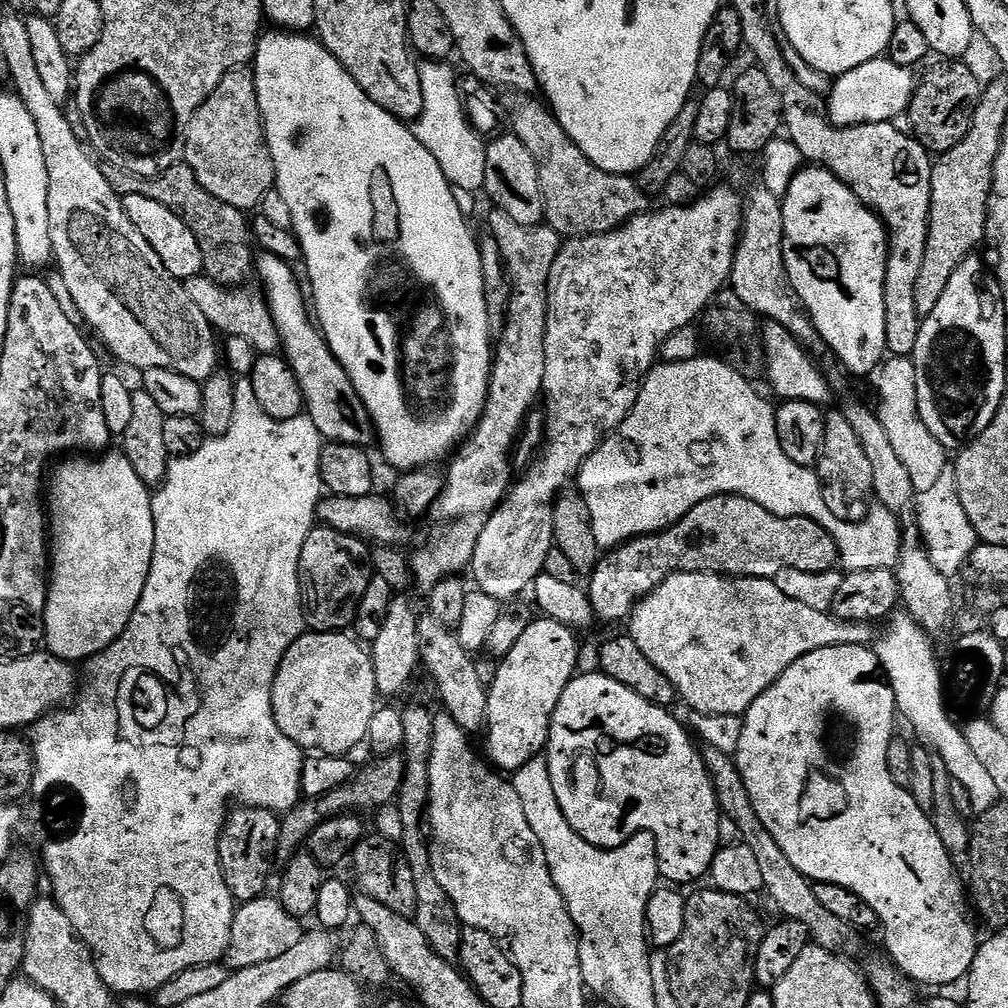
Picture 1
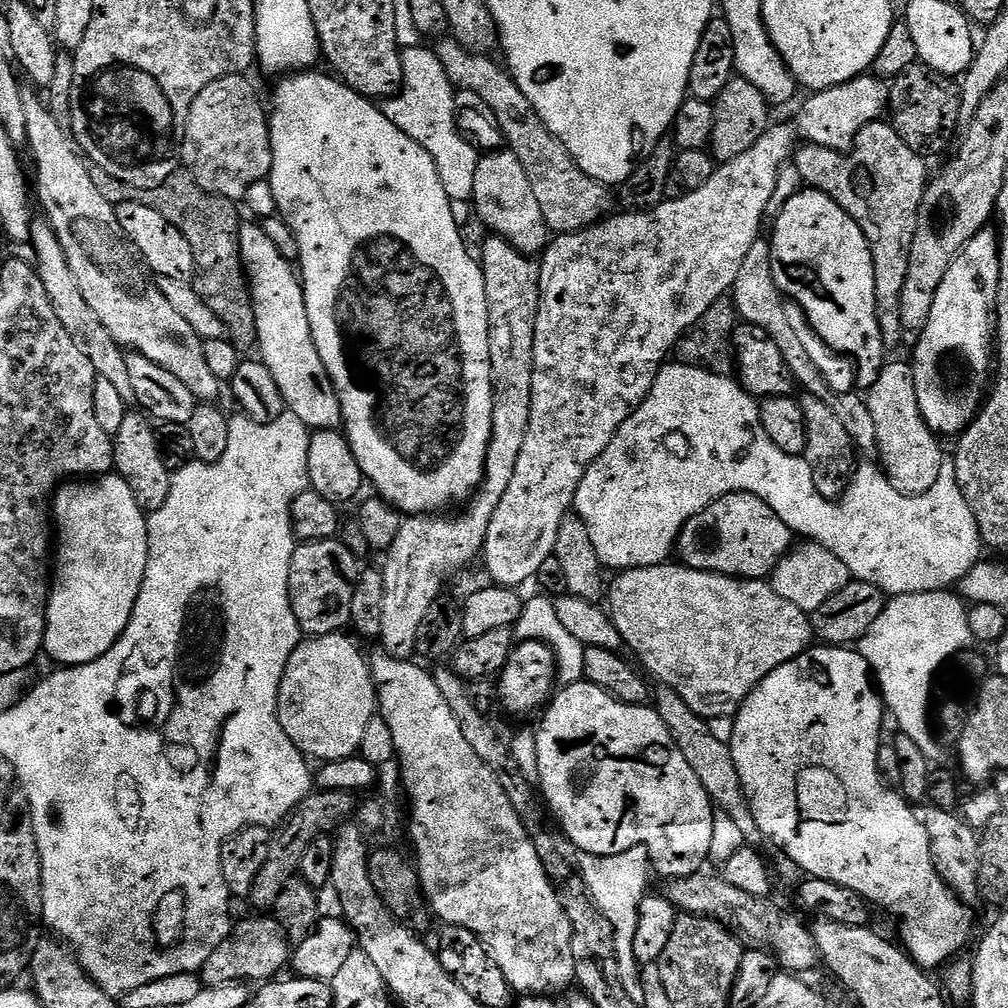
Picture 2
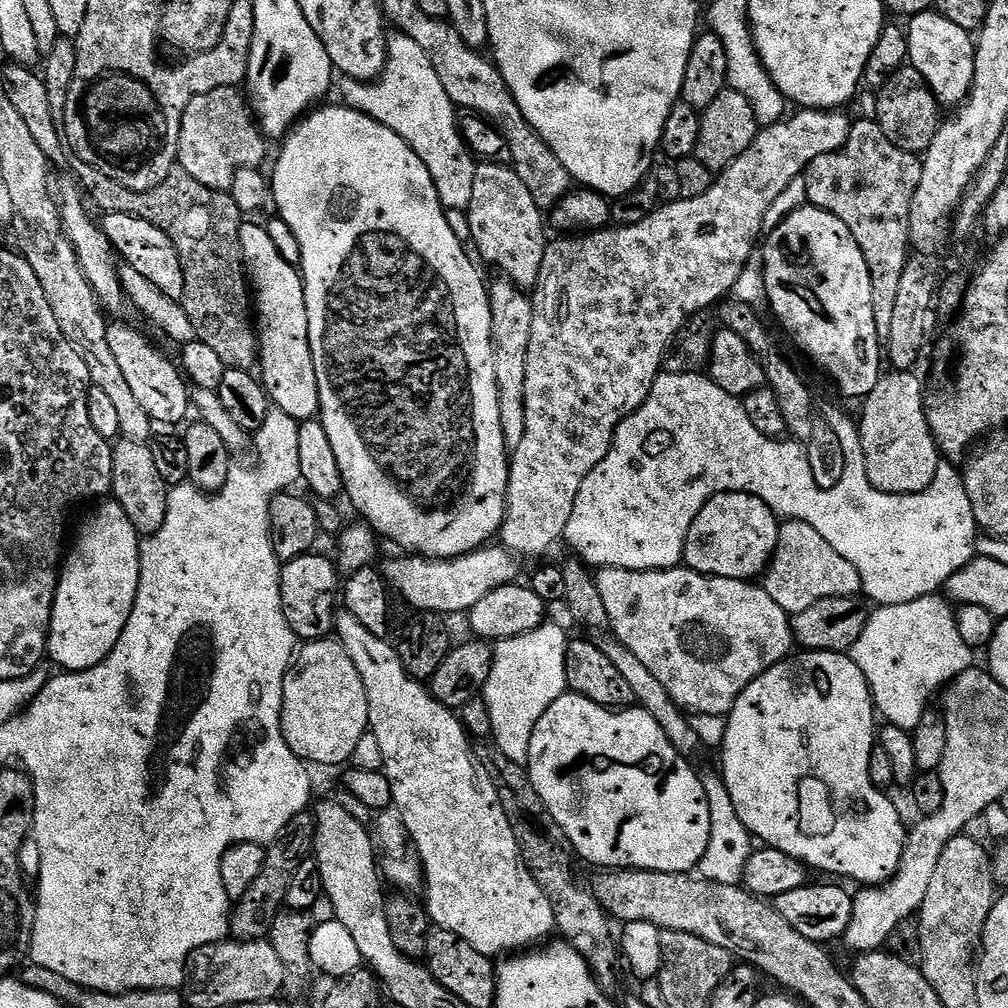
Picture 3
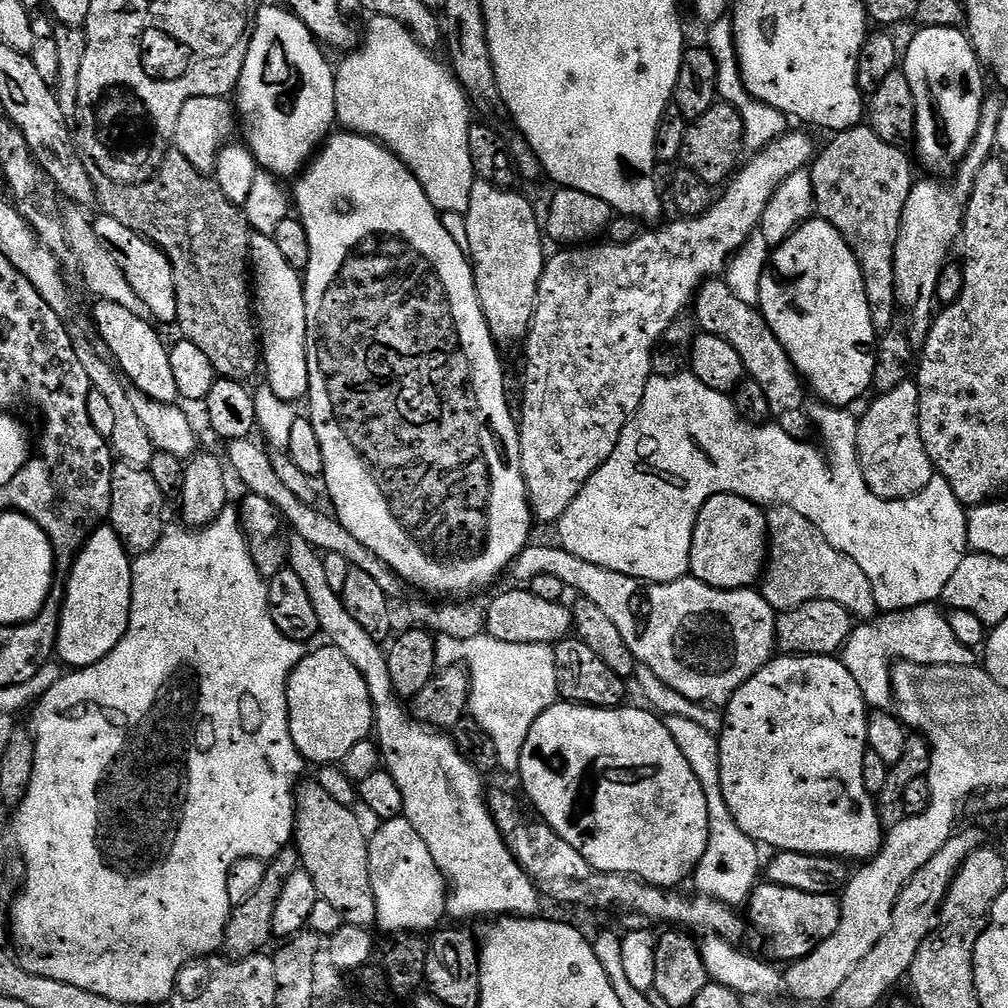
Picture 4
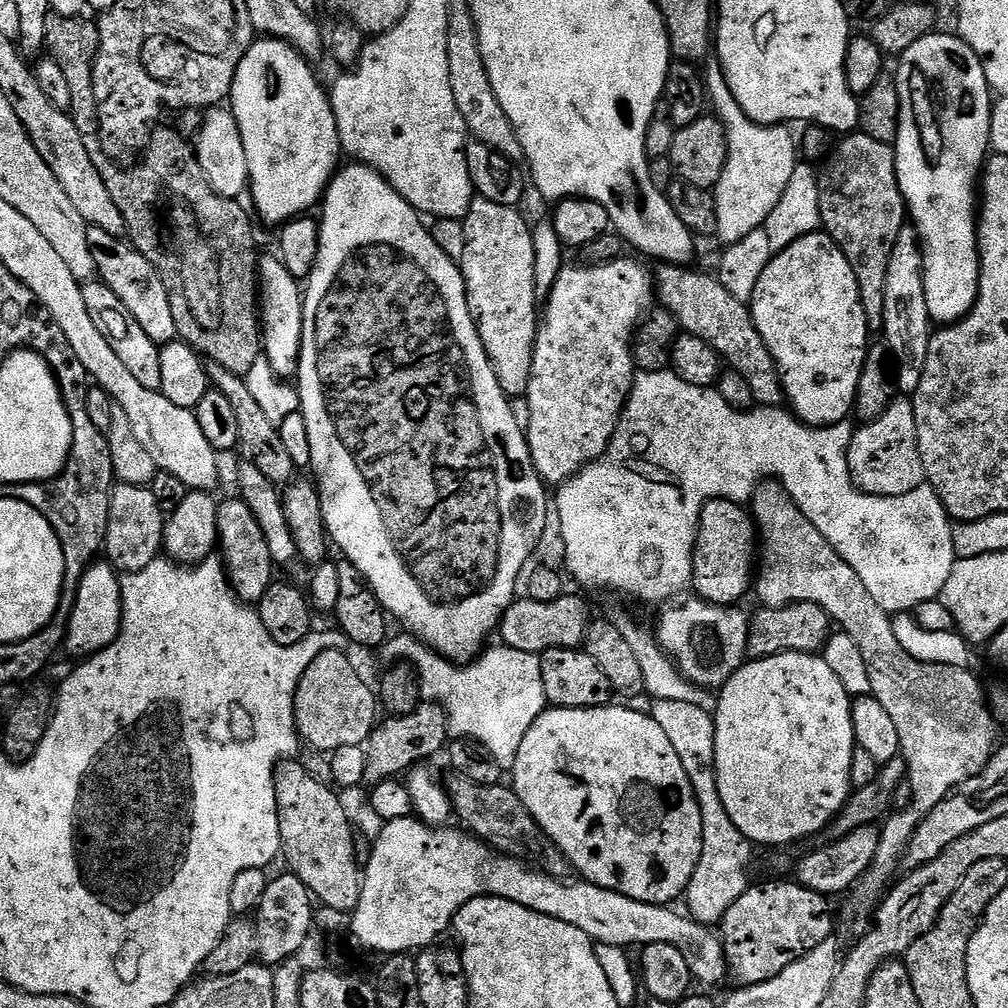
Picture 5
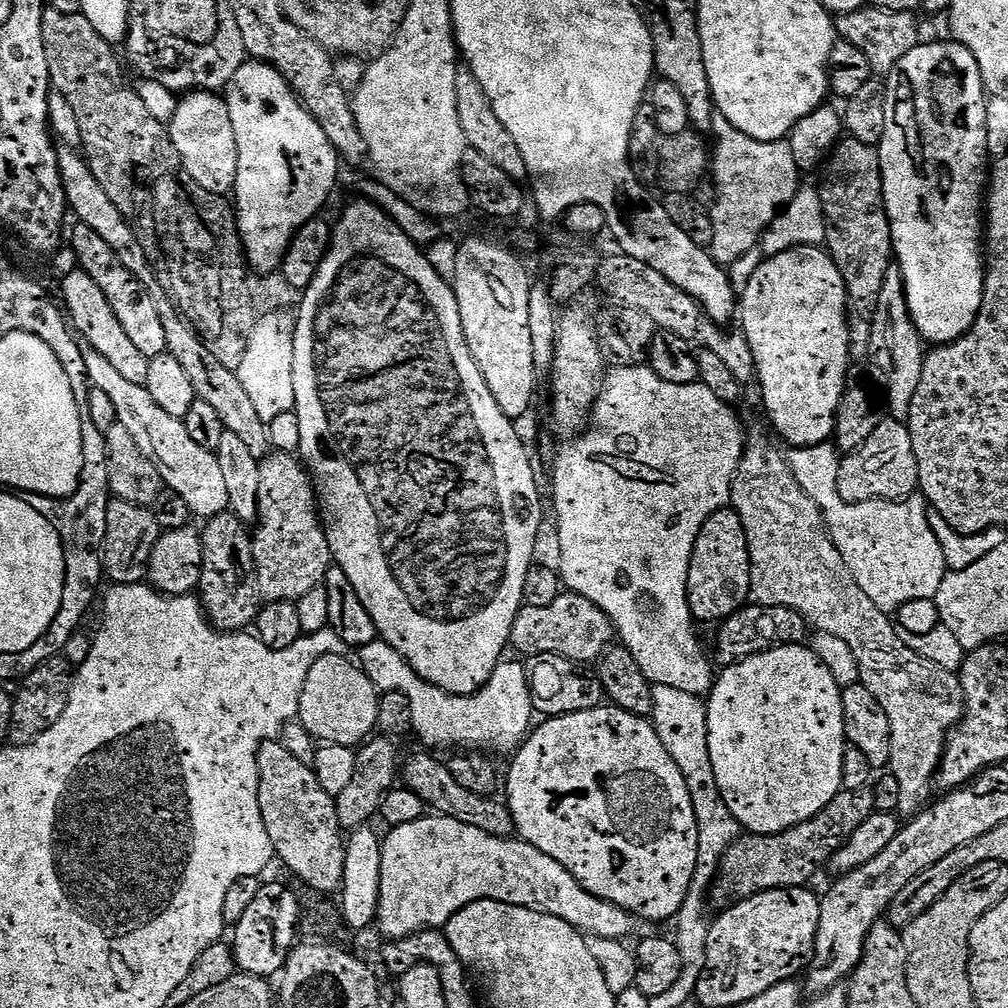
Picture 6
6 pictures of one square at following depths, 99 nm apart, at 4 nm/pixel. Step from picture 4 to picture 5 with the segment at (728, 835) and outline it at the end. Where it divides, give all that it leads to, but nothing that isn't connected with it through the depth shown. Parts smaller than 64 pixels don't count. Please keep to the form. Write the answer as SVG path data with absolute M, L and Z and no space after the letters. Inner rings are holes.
M652 700L650 706L650 715L654 722L658 722L658 726L662 726L666 738L670 738L702 810L702 854L698 858L694 878L690 878L688 883L686 912L700 924L716 926L724 919L726 910L730 910L730 906L734 906L734 902L738 902L738 898L742 898L750 886L748 867L752 864L754 845L744 837L742 830L738 830L738 826L734 826L730 814L726 814L722 794L718 794L718 778L714 766L716 721L713 713L687 702Z

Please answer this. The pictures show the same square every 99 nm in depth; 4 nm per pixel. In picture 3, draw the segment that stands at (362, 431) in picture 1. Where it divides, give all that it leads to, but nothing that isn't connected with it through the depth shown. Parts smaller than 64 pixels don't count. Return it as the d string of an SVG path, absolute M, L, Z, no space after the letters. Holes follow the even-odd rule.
M241 223L240 245L244 255L244 271L254 297L258 372L264 391L268 393L269 401L282 410L282 414L290 414L290 418L298 422L315 420L320 410L320 395L308 337L304 277L297 265L286 262L286 258L278 254L263 223Z

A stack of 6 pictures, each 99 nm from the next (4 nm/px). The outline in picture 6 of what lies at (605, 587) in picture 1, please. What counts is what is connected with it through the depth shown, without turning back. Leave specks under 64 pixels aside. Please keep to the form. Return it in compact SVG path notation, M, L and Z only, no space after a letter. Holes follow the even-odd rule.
M731 506L710 514L694 542L688 571L688 605L693 621L723 622L749 603L752 595L750 550L742 518Z

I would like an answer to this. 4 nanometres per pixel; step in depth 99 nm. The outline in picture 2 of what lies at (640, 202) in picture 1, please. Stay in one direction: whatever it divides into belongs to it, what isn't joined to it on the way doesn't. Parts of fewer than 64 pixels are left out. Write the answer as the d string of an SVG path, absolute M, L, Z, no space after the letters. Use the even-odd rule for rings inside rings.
M444 38L437 44L440 45L435 45L436 57L438 62L442 62L442 68L446 70L453 89L470 90L474 94L478 94L486 102L486 106L490 106L490 110L494 110L494 118L498 118L498 126L504 135L505 145L518 158L518 162L522 162L522 170L526 170L526 178L530 178L534 198L538 198L538 207L542 210L542 218L546 222L549 233L581 232L583 228L588 228L591 224L599 224L613 211L614 196L613 193L612 196L608 193L611 192L609 185L600 184L594 178L590 178L590 174L583 172L574 162L574 158L570 158L566 146L562 146L562 142L558 142L558 138L554 138L554 134L550 134L546 122L542 122L542 118L538 118L534 106L530 106L530 98L526 98L526 94L522 94L522 90L518 90L518 86L512 80L511 72L505 70L501 65L500 69L494 61L488 60L492 58L487 55L462 47L455 38Z

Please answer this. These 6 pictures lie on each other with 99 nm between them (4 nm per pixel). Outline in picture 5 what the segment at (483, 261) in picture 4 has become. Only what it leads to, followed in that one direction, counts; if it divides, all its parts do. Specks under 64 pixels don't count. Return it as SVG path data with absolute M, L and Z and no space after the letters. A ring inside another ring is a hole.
M473 199L462 221L464 249L458 255L470 314L498 378L498 386L502 386L509 398L524 398L528 395L538 327L533 225L520 211L519 207L511 208L498 202Z

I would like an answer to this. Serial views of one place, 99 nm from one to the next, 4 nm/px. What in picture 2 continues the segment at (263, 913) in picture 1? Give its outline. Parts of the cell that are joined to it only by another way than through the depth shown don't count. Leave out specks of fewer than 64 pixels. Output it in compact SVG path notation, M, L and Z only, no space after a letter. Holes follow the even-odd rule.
M256 914L253 920L244 920L233 927L229 936L225 936L214 954L208 955L204 960L202 980L207 987L218 988L223 984L242 984L245 982L268 982L279 977L283 968L287 969L290 964L290 941L282 930L282 926L271 915Z

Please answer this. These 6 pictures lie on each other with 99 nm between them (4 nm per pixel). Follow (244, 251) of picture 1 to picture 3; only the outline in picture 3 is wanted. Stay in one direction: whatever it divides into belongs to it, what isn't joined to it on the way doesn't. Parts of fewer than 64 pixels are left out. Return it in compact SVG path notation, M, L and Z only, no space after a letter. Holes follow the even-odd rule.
M77 163L75 167L77 176L75 179L79 187L85 193L90 194L91 203L93 205L96 203L101 213L130 214L134 218L142 218L158 226L158 230L162 230L170 238L170 242L174 242L180 255L184 275L182 303L186 314L190 314L190 322L194 322L196 339L206 342L206 346L211 346L217 352L218 358L222 358L225 369L255 369L258 364L258 333L254 323L254 308L250 303L250 285L244 271L244 255L240 245L242 213L238 210L231 194L210 190L210 186L202 186L202 182L183 174L168 176L166 182L162 182L162 186L154 190L135 192L126 190L126 186L116 184L113 180L101 176L99 168L81 163Z

